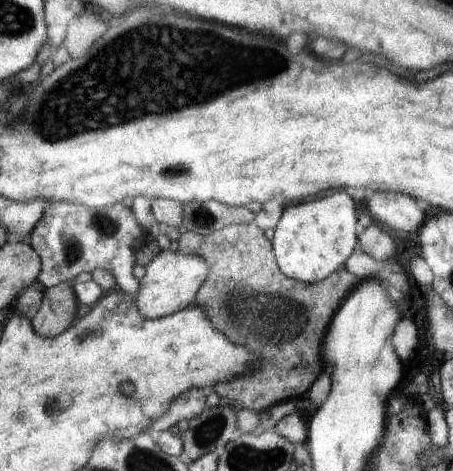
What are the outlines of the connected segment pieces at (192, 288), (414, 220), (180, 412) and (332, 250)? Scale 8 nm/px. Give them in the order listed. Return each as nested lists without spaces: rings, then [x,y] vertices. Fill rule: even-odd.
[[[172,250],[160,251],[146,266],[146,273],[139,280],[140,292],[135,298],[140,316],[146,320],[156,320],[194,305],[200,286],[208,278],[208,271],[208,264],[202,256],[178,254]]]
[[[376,191],[367,207],[373,220],[400,232],[417,233],[424,224],[425,211],[411,196],[390,191]]]
[[[188,390],[188,392],[178,394],[174,398],[174,402],[170,404],[170,408],[166,410],[166,414],[160,416],[158,420],[154,420],[150,424],[150,429],[160,432],[160,430],[168,430],[182,421],[198,418],[198,415],[202,414],[207,407],[206,395],[205,390]]]
[[[344,189],[327,192],[316,198],[285,203],[271,240],[280,272],[288,278],[316,284],[336,272],[356,250],[356,206]]]

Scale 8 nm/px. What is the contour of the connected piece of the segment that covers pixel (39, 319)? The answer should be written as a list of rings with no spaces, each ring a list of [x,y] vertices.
[[[68,284],[48,287],[43,291],[40,308],[31,320],[32,328],[44,338],[54,338],[74,324],[77,308],[76,296]]]

